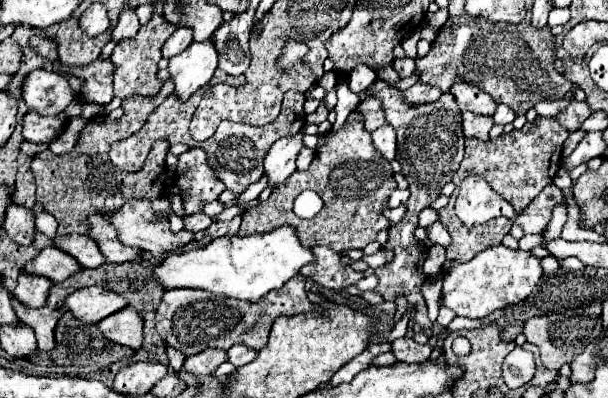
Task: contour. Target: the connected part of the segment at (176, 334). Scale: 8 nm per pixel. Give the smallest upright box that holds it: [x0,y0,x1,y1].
[155,279,315,355]

